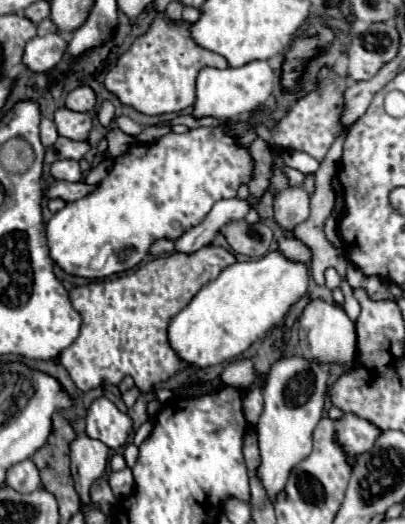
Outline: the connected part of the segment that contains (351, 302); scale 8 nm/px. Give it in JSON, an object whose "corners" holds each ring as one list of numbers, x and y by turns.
{"corners":[[345,280,341,282,341,292,343,292,343,296,345,296,343,308,345,308,347,316,351,318,351,322,357,326,357,318,359,318,359,302,357,302,357,298,355,298,355,294,353,294,353,288,351,288]]}

